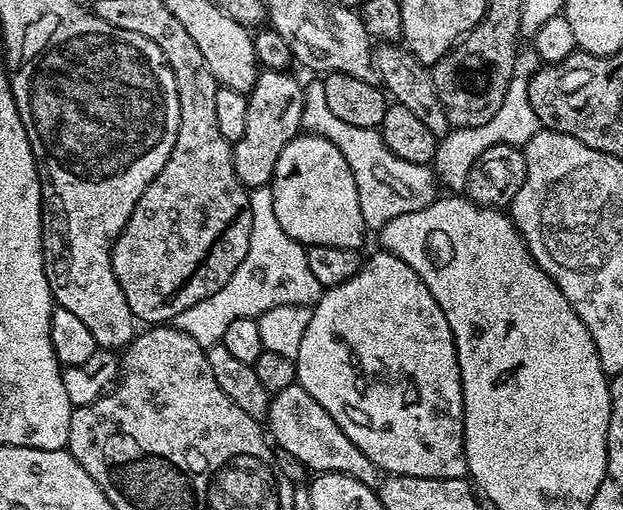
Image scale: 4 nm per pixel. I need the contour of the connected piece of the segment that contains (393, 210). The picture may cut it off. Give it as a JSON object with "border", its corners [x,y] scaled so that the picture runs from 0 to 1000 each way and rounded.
{"border":[[[502,155],[506,157],[498,165],[488,167],[485,253],[491,261],[538,278],[538,286],[544,286],[544,302],[557,310],[557,325],[563,325],[563,341],[570,341],[570,365],[576,373],[576,412],[583,412],[587,449],[610,451],[621,435],[628,435],[628,427],[679,412],[693,400],[705,376],[693,327],[687,322],[647,318],[647,310],[634,310],[634,302],[621,294],[607,253],[563,247],[559,239],[549,239],[525,210],[525,190],[518,186],[515,157]]]}

